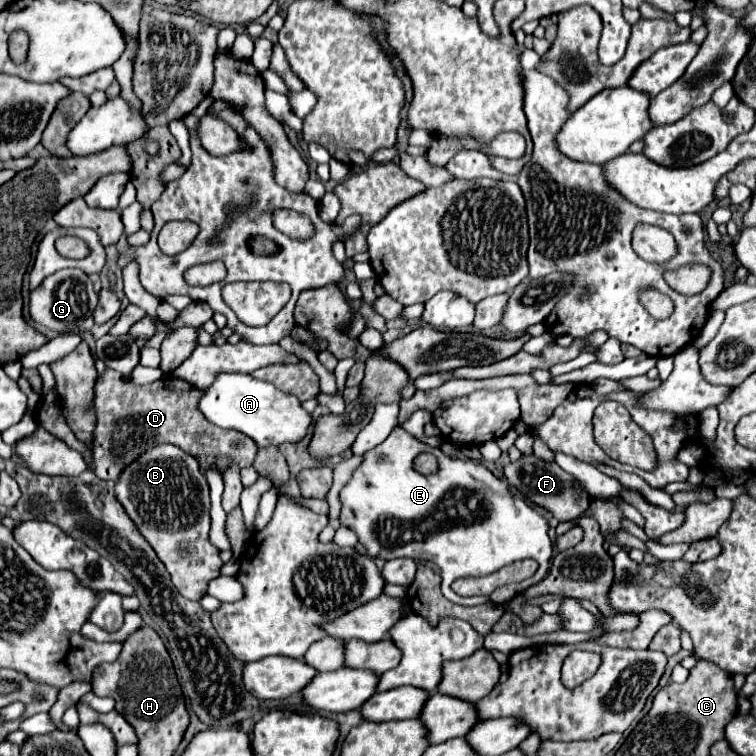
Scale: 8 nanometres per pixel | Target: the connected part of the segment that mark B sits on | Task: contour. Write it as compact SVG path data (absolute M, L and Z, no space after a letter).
M172 444L156 446L122 472L116 496L168 568L178 592L192 602L206 594L206 586L218 576L222 560L208 540L210 496L198 460L188 454L182 458L182 450Z

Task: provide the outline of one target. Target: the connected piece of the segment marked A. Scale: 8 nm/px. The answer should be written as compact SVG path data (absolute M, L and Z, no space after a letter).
M220 374L216 382L204 388L204 398L200 400L202 414L220 428L234 428L250 436L260 448L280 446L280 444L298 444L302 442L314 418L302 408L302 402L292 396L276 390L270 382L254 380L250 374Z

